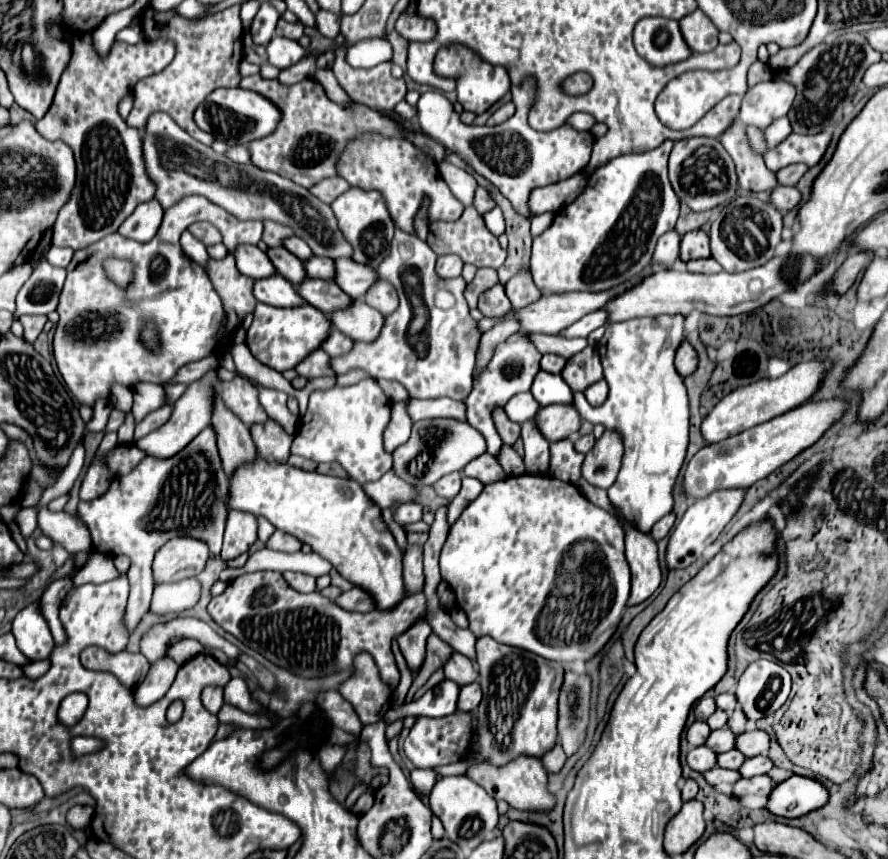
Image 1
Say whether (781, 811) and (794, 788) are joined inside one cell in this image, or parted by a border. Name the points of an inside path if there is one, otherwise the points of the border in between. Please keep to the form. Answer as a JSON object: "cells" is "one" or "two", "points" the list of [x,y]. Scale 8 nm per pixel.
{"cells":"one","points":[[783,799]]}

